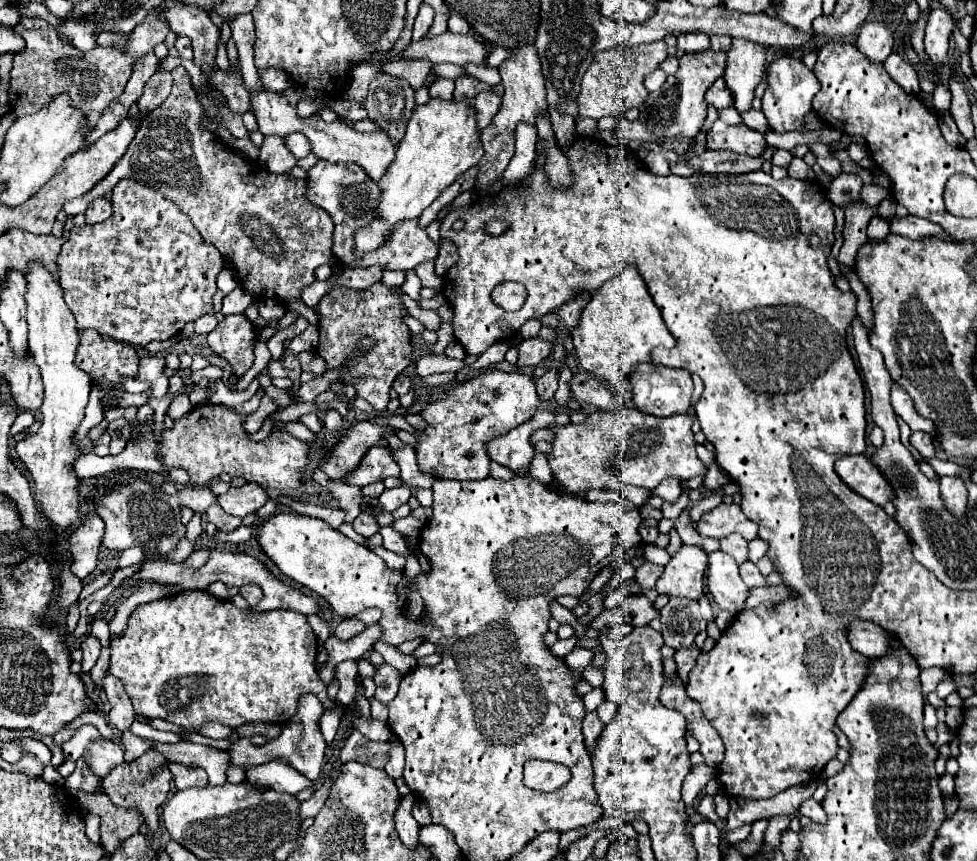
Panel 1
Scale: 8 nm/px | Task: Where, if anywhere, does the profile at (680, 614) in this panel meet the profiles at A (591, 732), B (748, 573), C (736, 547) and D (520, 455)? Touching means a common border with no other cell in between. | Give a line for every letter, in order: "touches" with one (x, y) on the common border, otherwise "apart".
A: apart
B: apart
C: apart
D: apart

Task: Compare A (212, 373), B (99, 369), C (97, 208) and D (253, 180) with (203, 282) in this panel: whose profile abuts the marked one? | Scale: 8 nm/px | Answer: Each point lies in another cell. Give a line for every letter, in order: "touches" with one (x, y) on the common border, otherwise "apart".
A: apart
B: touches (108, 338)
C: touches (104, 219)
D: touches (177, 207)

